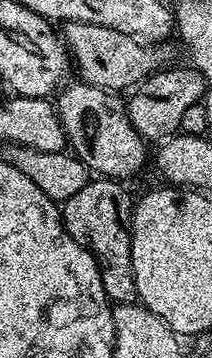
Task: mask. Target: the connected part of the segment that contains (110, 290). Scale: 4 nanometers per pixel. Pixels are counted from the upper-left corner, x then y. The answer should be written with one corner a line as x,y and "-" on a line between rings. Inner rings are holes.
95,177
84,184
76,196
61,203
62,225
98,261
100,280
104,284
106,297
114,304
138,302
136,276
132,272
132,244
130,228
132,221
132,198
121,181
113,178

